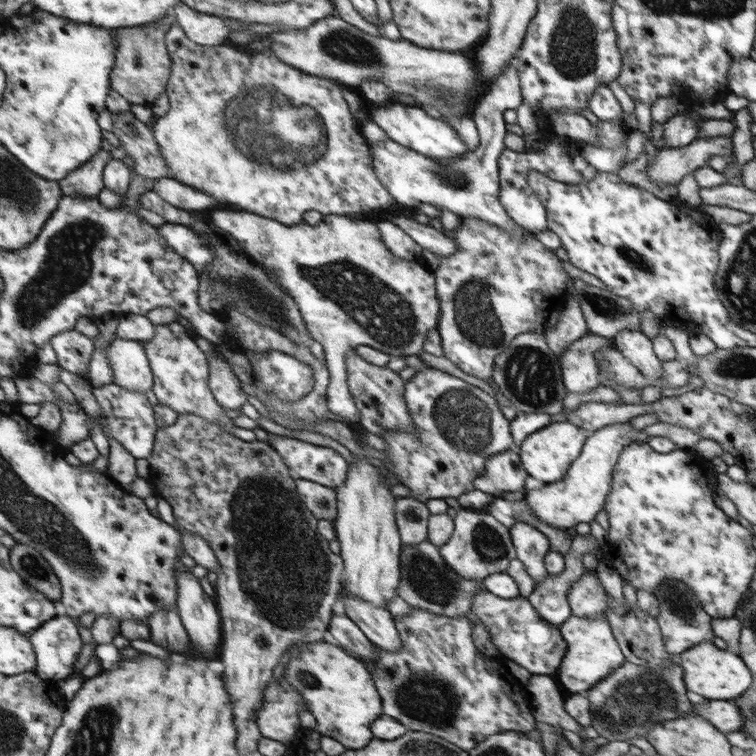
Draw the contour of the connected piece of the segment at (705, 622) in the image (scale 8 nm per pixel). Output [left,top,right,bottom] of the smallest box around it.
[653,579,713,657]

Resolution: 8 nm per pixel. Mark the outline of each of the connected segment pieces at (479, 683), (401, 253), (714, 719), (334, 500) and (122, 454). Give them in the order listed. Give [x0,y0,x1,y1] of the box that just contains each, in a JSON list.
[[365,605,537,752],[377,220,423,262],[695,700,744,734],[298,479,339,521],[108,436,138,493]]

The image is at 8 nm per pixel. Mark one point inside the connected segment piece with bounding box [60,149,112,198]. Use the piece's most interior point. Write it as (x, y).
(88, 181)

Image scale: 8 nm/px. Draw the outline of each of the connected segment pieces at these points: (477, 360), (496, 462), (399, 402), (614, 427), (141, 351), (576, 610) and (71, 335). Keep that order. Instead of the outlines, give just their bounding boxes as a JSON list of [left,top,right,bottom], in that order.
[[433,217,568,386],[474,449,528,496],[346,348,415,436],[523,422,644,530],[108,338,155,393],[569,571,610,617],[51,329,96,377]]

